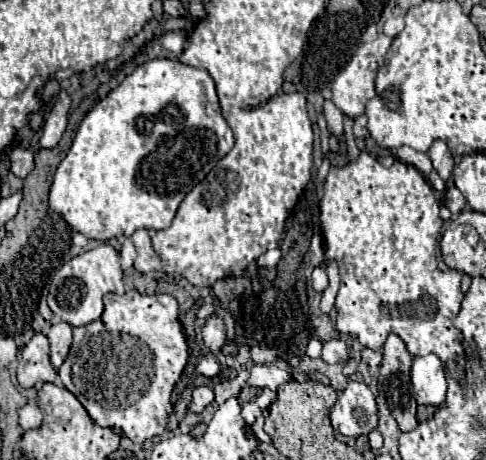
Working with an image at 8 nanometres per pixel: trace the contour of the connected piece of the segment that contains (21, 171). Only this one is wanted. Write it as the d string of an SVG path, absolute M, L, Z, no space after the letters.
M14 148L12 154L10 154L10 162L12 162L10 170L16 176L26 178L34 168L34 154L30 150L26 150L26 148Z

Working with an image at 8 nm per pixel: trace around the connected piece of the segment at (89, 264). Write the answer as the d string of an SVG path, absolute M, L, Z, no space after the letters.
M100 244L84 254L68 260L52 278L48 290L48 306L50 310L68 322L70 326L86 326L102 316L104 294L124 294L124 280L120 268L120 254L110 244Z

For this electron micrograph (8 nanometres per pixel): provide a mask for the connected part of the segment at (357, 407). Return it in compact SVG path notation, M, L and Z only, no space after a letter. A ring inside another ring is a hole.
M348 382L338 394L330 420L334 430L344 436L370 434L378 426L378 408L370 388L364 382Z

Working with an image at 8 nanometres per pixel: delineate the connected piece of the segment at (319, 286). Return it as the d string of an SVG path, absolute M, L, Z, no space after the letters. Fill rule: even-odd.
M314 268L312 272L312 286L316 292L324 292L328 288L328 276L324 272L324 268Z

